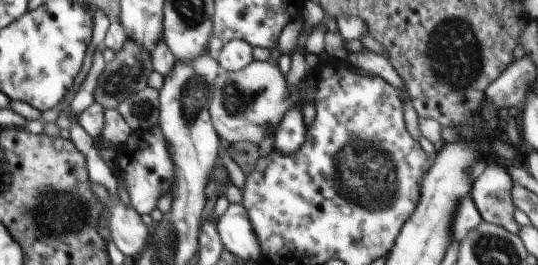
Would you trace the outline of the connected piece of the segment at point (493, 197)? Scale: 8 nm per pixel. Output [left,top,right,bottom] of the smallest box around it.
[470,162,522,234]

